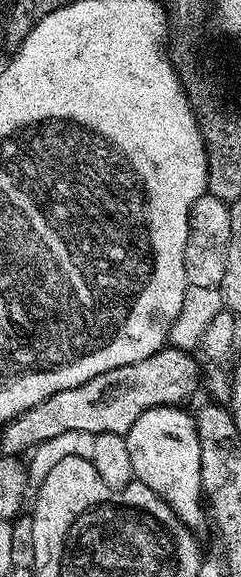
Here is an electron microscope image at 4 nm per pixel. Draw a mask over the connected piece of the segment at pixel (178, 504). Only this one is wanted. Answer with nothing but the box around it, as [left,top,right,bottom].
[124,405,208,531]

